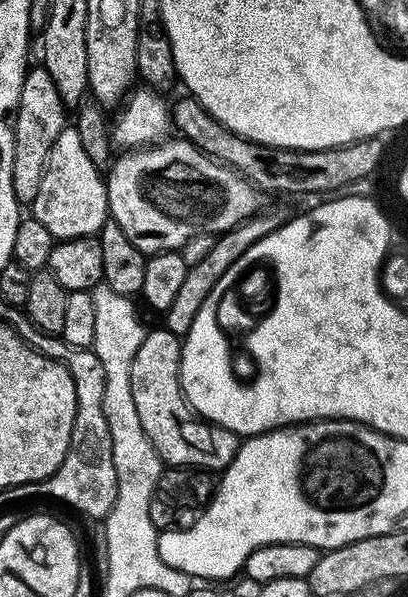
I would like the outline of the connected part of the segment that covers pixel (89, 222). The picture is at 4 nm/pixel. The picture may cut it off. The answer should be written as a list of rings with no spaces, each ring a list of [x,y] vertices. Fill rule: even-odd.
[[[66,128],[63,132],[59,132],[58,138],[55,139],[55,144],[51,144],[51,152],[47,156],[47,164],[43,172],[43,184],[39,184],[39,196],[35,196],[35,200],[31,204],[31,214],[32,217],[39,220],[39,224],[43,224],[43,228],[47,228],[47,232],[51,232],[51,236],[55,240],[64,240],[66,238],[92,238],[100,235],[103,224],[110,221],[106,175],[103,173],[102,167],[96,166],[91,160],[91,156],[87,156],[87,151],[83,148],[83,140],[79,140],[79,132],[76,128]]]

